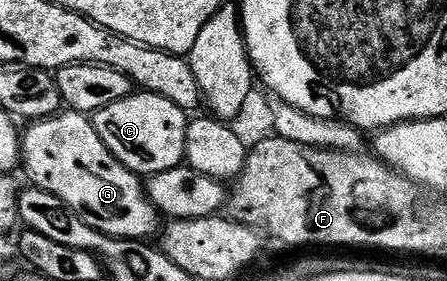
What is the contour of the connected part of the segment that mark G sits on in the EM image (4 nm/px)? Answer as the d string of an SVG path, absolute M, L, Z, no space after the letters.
M60 110L55 113L53 116L46 116L43 120L36 120L34 122L28 123L26 125L26 130L22 133L21 136L21 168L22 171L27 171L27 176L34 187L45 190L49 194L53 194L57 198L61 198L61 202L65 202L65 206L71 209L72 212L79 213L79 216L86 222L86 224L91 227L93 230L97 230L101 234L106 236L113 236L117 240L137 240L140 242L146 241L147 236L154 237L156 233L160 231L161 223L161 213L157 211L155 207L151 204L150 200L147 199L145 195L145 184L140 177L136 176L135 173L129 171L127 167L120 162L110 150L105 146L105 142L101 142L101 138L97 134L94 123L84 113L81 112L72 112L70 110Z

